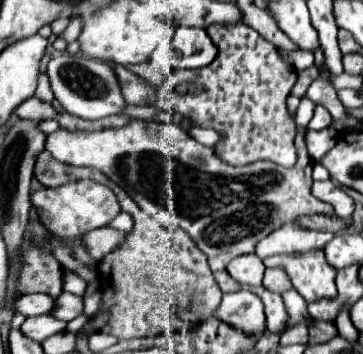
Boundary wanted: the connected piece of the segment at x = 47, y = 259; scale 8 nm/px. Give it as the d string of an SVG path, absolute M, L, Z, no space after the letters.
M31 248L25 254L25 266L19 278L19 294L43 292L53 298L61 294L61 276L63 268L53 254L43 252L41 248Z

